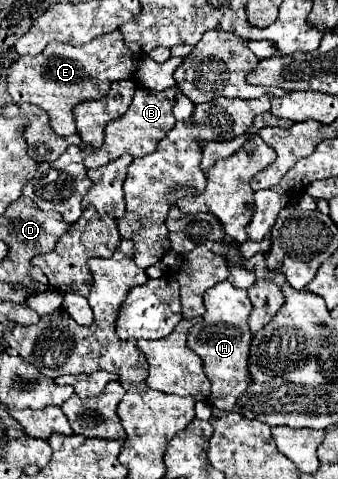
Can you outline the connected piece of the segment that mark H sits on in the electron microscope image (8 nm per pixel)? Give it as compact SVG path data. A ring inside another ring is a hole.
M222 281L204 293L206 313L200 323L196 323L188 333L188 347L194 349L204 361L206 377L212 383L210 403L218 409L232 411L236 407L238 397L250 387L250 369L248 369L248 353L252 331L248 327L248 317L252 313L252 303L244 289L230 285L230 281Z

